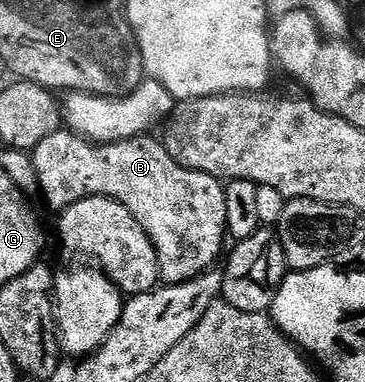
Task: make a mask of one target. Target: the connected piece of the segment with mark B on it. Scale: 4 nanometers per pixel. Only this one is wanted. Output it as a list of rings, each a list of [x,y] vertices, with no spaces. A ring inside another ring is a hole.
[[[60,130],[56,134],[52,134],[48,138],[44,138],[44,142],[40,142],[40,146],[36,146],[33,150],[34,165],[36,166],[36,174],[38,175],[38,191],[41,199],[46,199],[46,204],[50,208],[55,208],[58,214],[71,208],[76,202],[80,202],[84,198],[92,198],[93,196],[111,196],[116,202],[120,202],[124,206],[128,206],[128,210],[142,224],[142,229],[150,235],[150,240],[154,243],[154,247],[158,249],[159,257],[163,261],[170,263],[169,279],[176,284],[182,284],[186,280],[193,280],[195,276],[202,275],[203,272],[213,269],[214,264],[223,255],[222,243],[228,240],[228,227],[226,219],[228,218],[228,206],[226,205],[226,190],[223,181],[217,180],[212,174],[204,174],[196,170],[188,170],[184,166],[180,166],[176,162],[176,158],[172,158],[172,154],[163,146],[161,139],[155,138],[153,135],[134,136],[131,140],[117,140],[114,144],[96,144],[92,140],[79,136],[77,132],[69,130]]]

